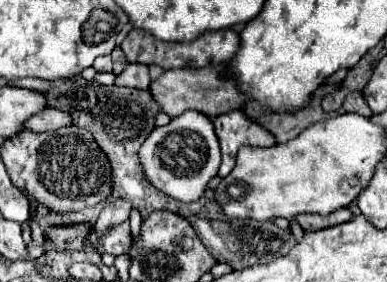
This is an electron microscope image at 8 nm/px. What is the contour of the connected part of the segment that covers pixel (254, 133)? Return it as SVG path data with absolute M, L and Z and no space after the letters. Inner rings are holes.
M243 110L225 112L217 118L213 118L213 122L215 122L215 130L219 136L219 144L221 144L221 156L223 156L221 170L219 170L221 178L225 178L233 170L239 146L243 146L243 144L251 144L251 146L277 144L277 138L269 130L265 130L265 126L251 120Z

